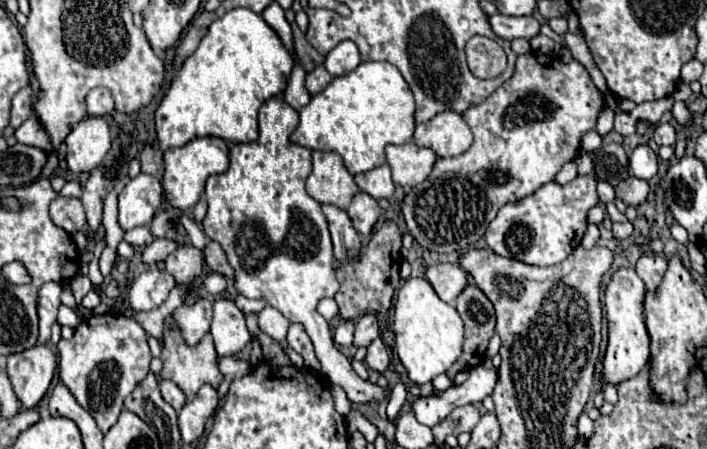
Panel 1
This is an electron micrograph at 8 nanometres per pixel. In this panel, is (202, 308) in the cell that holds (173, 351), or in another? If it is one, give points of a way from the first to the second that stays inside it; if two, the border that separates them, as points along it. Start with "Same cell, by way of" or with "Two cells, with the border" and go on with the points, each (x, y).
Two cells, with the border (173, 329), (177, 331), (181, 339), (189, 347), (199, 344), (200, 340), (203, 340), (204, 336), (210, 333)

